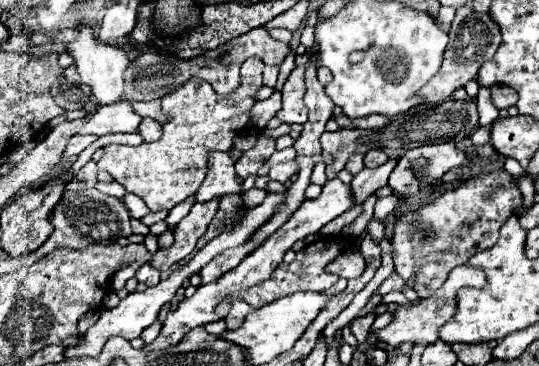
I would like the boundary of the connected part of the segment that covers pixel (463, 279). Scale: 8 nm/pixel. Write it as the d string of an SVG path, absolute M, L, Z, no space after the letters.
M456 266L448 280L444 282L444 286L432 296L422 300L422 304L418 306L400 306L396 310L394 320L376 332L376 338L386 342L392 348L398 348L404 342L414 342L414 344L432 344L438 340L438 330L440 326L444 326L444 322L448 322L454 314L456 314L456 292L464 286L472 286L472 288L484 288L486 280L484 280L484 272L480 272L480 268L468 268L468 266Z

